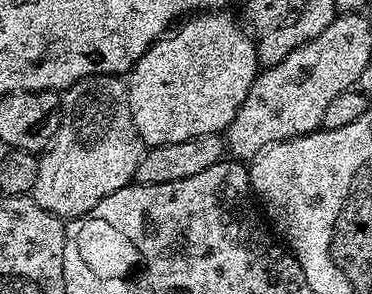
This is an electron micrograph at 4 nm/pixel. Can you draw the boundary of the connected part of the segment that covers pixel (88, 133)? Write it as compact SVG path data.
M89 76L86 80L76 80L72 86L64 89L60 93L57 132L54 134L49 147L40 153L39 178L35 178L35 186L31 193L33 201L39 206L43 206L43 210L47 210L51 214L61 217L62 221L68 222L74 220L76 216L87 214L87 210L99 206L99 202L103 202L103 198L107 198L107 194L115 194L115 190L119 190L123 186L130 184L133 180L135 170L141 161L141 156L145 151L147 151L147 145L139 138L139 134L135 130L135 122L131 118L128 83L121 76Z

